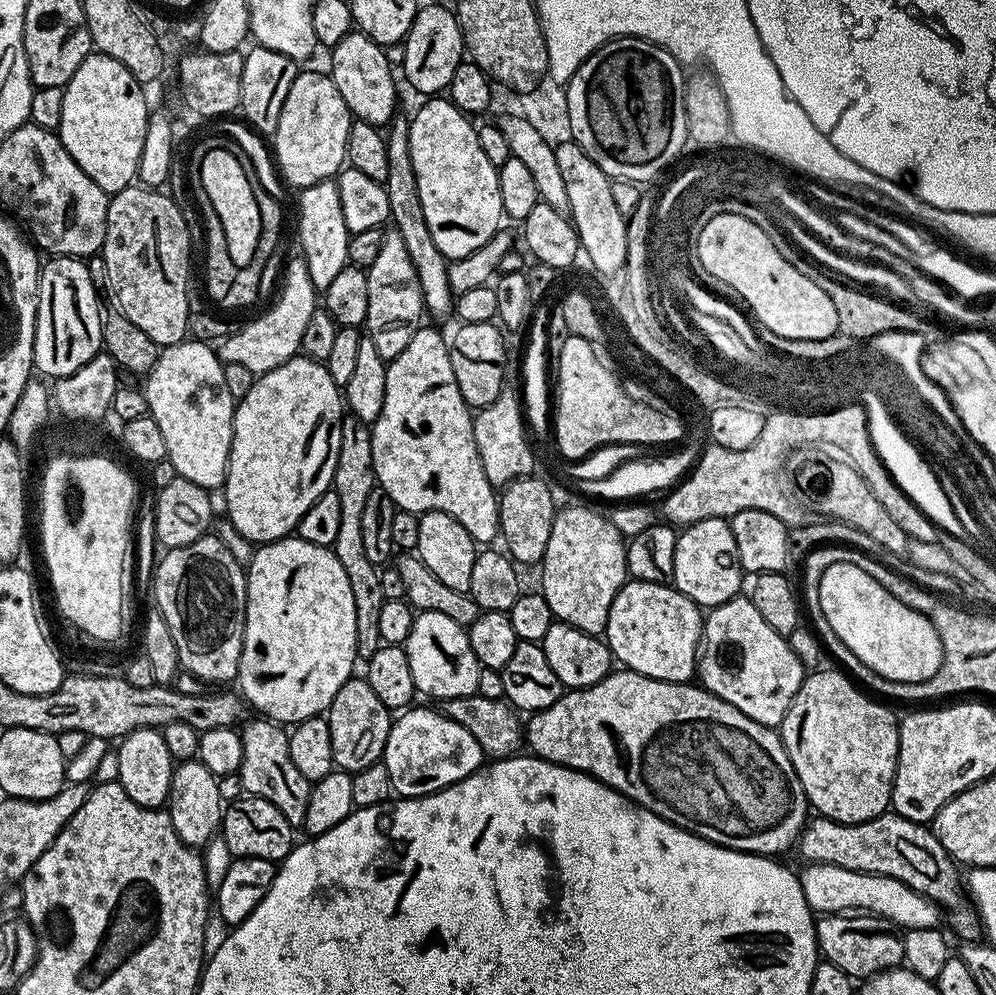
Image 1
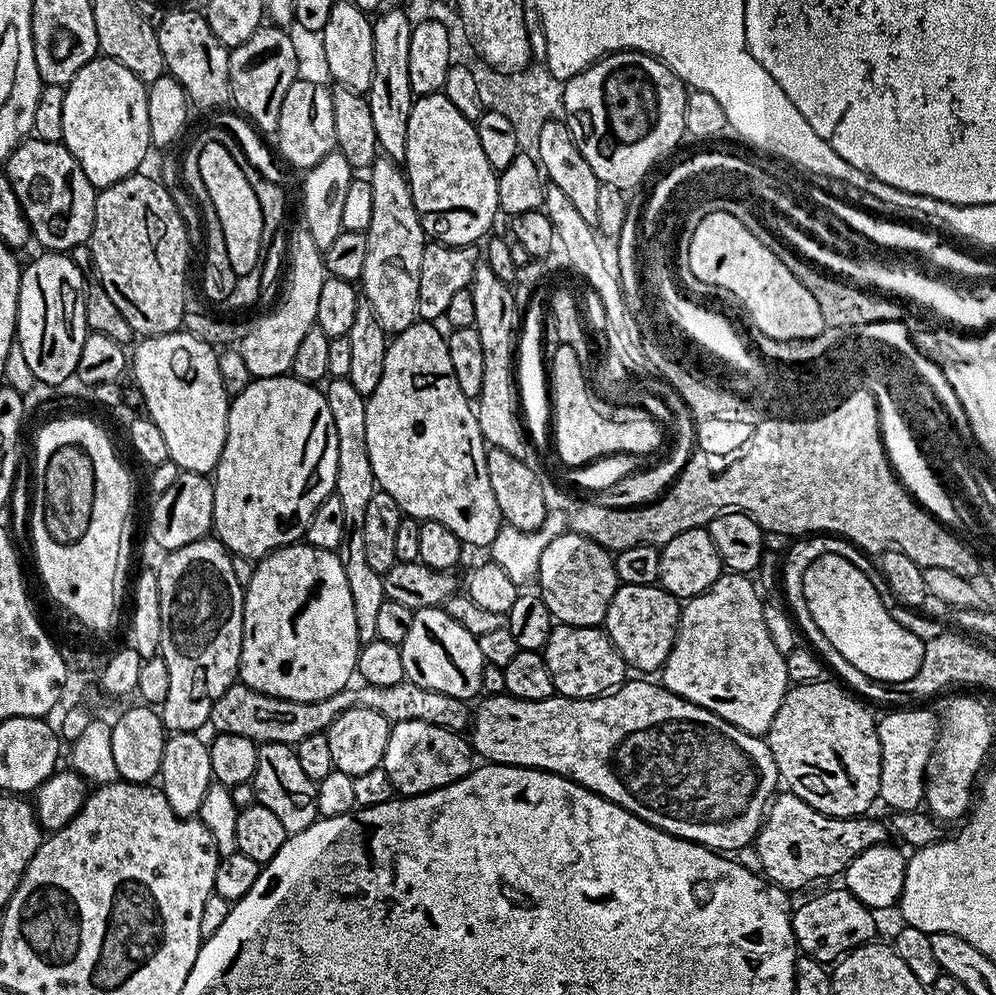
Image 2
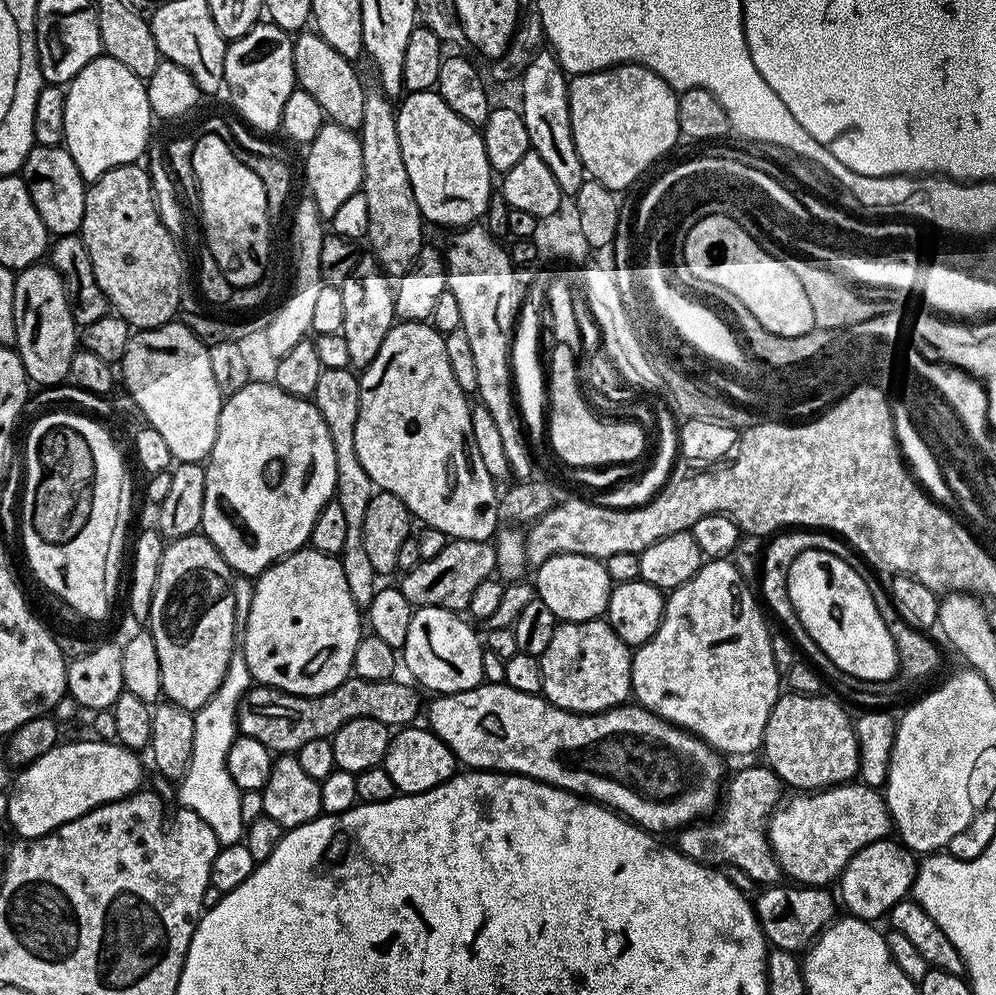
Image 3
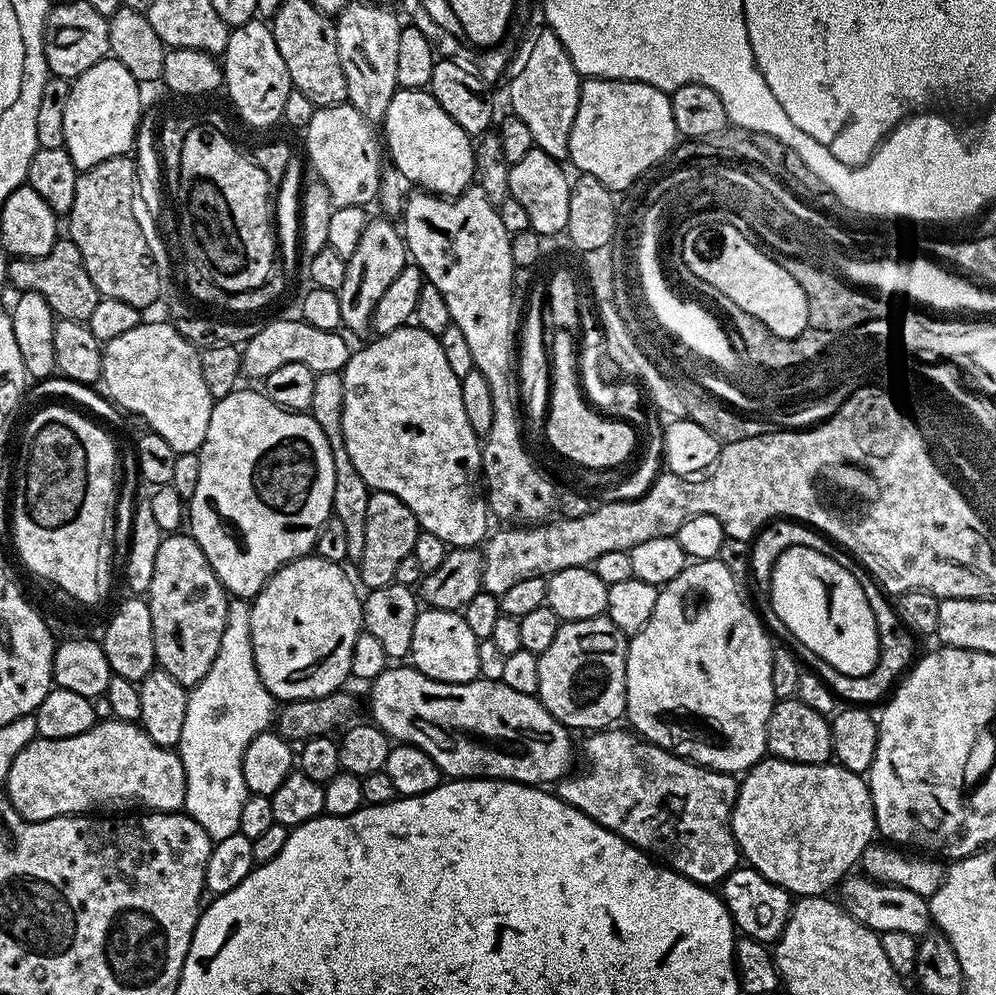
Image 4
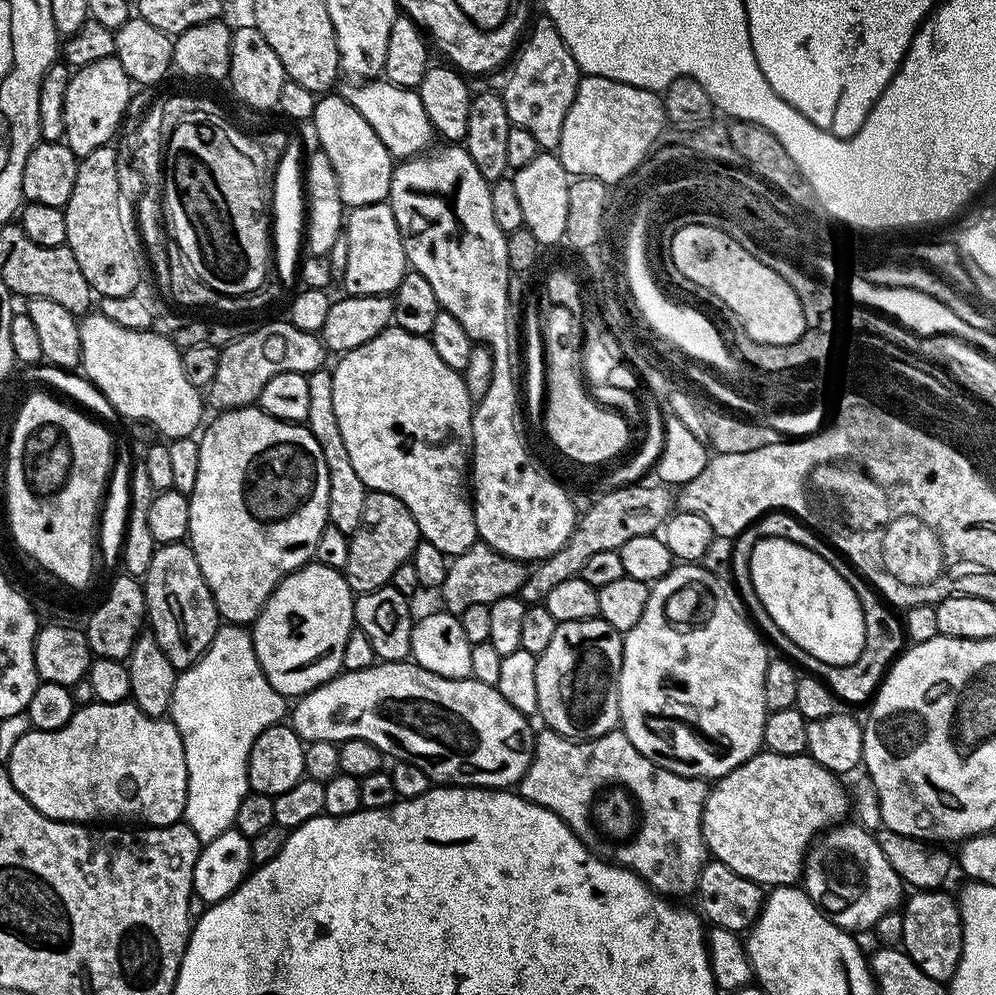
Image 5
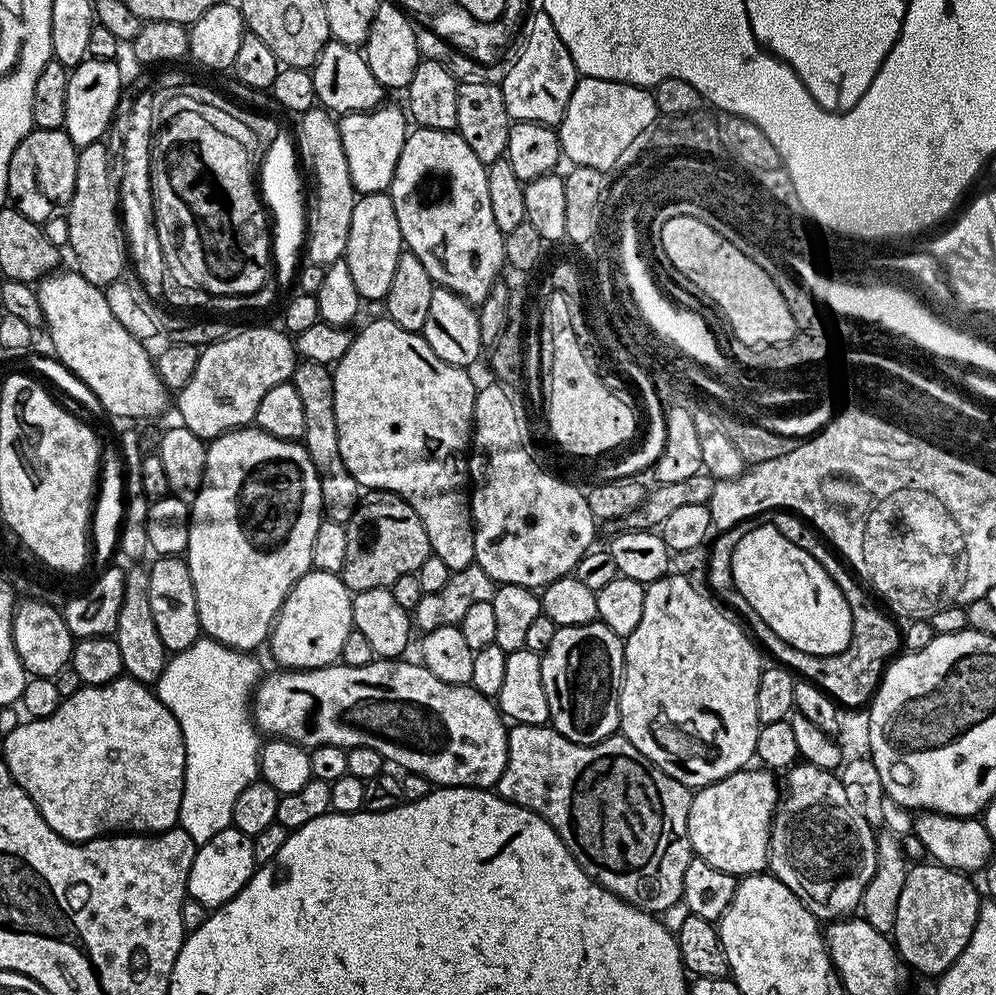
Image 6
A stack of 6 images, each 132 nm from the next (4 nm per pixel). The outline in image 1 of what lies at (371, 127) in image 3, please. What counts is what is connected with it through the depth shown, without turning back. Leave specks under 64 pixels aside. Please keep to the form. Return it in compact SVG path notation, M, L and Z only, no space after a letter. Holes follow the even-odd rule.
M395 230L389 231L382 242L382 251L374 262L374 266L366 269L370 286L370 306L366 306L366 336L374 342L378 354L384 361L398 358L410 338L422 326L420 319L425 319L424 299L418 282L418 274L414 270L414 262L410 262L410 254L402 243L402 238Z

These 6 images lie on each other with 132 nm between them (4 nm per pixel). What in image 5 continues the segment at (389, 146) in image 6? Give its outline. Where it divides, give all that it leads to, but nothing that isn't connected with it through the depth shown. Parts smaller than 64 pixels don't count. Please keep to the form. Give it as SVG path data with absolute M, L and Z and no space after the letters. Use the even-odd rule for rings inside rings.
M324 94L317 99L316 109L310 121L316 131L319 151L330 158L334 174L338 178L338 194L349 209L367 204L383 204L387 201L394 157L388 153L382 138L374 134L370 122L350 106L340 94Z

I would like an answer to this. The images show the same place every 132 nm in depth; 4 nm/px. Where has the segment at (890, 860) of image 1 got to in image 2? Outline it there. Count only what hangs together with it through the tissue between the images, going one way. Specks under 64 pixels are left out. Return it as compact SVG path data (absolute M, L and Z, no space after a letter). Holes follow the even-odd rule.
M781 791L771 801L764 825L760 827L760 833L754 841L756 856L760 859L759 871L776 887L783 888L789 894L795 894L799 888L815 880L839 877L856 855L889 839L889 829L885 825L884 829L870 817L868 814L851 818L827 816L814 810L814 806L802 802L802 798L793 792Z

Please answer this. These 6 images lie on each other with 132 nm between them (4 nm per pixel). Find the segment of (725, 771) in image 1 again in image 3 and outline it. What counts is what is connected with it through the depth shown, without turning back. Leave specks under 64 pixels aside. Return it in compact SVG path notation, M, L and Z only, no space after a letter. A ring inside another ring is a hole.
M487 682L465 692L437 695L433 700L436 701L426 708L427 727L446 742L465 769L529 776L532 780L553 784L555 788L565 788L615 810L653 834L661 834L667 828L679 830L707 817L721 799L722 785L726 780L721 753L708 747L699 736L677 728L635 703L628 702L595 714L568 712L549 704L543 695L526 694L506 683Z

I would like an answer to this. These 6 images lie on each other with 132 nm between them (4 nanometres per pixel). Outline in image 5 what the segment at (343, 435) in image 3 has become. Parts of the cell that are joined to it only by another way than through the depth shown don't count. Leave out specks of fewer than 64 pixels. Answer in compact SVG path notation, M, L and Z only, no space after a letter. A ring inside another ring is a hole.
M322 367L317 372L307 373L307 378L310 382L310 414L306 427L312 431L314 438L318 438L318 446L322 446L322 458L326 458L326 474L330 478L328 523L351 537L362 522L362 510L366 506L370 489L362 482L362 478L358 478L358 473L350 463L350 453L346 451L342 429L339 428L338 418L334 414L334 382L331 371Z

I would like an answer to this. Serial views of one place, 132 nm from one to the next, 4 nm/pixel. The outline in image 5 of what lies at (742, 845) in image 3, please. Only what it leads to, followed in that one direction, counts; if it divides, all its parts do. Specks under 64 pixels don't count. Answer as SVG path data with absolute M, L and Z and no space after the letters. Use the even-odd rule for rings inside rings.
M551 730L537 731L532 761L518 785L519 795L549 808L566 822L569 830L591 852L640 876L655 892L676 898L679 892L695 893L696 883L710 859L704 841L704 803L710 788L703 779L679 776L658 767L650 758L634 750L634 742L623 730L613 730L593 740L567 740Z

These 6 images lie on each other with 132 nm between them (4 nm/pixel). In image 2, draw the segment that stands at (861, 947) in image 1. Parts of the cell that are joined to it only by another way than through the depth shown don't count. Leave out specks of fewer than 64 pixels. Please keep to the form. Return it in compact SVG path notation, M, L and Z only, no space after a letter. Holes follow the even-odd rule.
M844 886L832 888L821 896L812 896L800 909L792 912L792 933L796 939L796 948L822 965L831 965L852 949L877 939L876 920L872 916L875 916L873 909L864 905Z

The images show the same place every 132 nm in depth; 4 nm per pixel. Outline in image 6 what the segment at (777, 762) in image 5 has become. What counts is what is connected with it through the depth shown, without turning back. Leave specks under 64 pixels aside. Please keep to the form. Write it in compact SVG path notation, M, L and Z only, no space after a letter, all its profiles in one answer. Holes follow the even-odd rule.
M752 766L747 770L732 772L721 780L715 780L713 784L706 784L702 788L695 789L692 805L688 811L688 837L692 843L693 853L699 859L737 878L755 876L768 868L770 831L768 791L772 788L772 776L771 771L760 766Z

